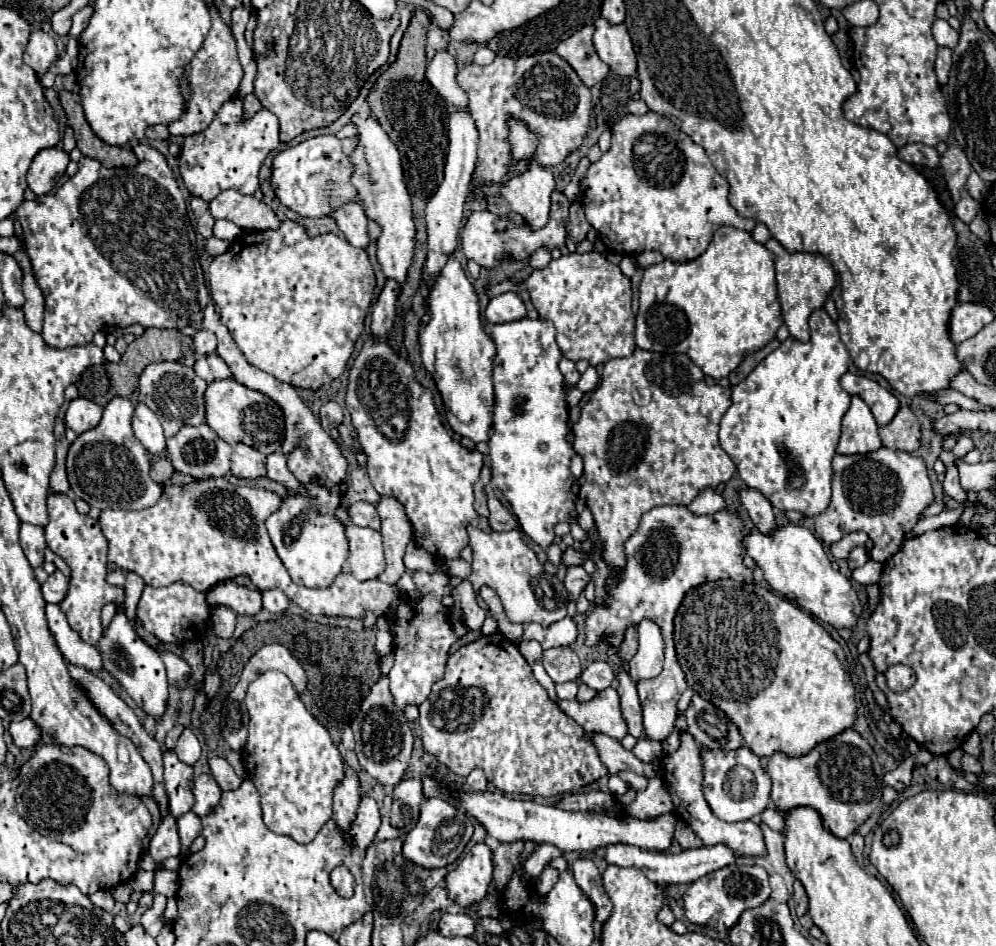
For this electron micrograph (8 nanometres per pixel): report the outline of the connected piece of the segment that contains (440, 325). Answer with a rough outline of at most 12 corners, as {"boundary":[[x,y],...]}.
{"boundary":[[455,256],[419,334],[449,426],[489,440],[495,344]]}

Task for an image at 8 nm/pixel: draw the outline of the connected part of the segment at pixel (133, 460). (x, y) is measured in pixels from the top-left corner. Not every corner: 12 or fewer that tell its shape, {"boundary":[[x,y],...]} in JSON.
{"boundary":[[129,398],[69,448],[71,494],[101,510],[157,504]]}

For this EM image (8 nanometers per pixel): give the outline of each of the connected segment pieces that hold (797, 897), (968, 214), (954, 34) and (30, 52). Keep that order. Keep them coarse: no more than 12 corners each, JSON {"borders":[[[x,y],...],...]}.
{"borders":[[[799,880],[793,884],[797,916],[807,912],[807,894]],[[963,194],[955,214],[969,224],[977,216],[977,202]],[[947,20],[933,24],[933,36],[939,46],[955,48],[959,32]],[[33,30],[25,64],[45,74],[57,60],[55,40]]]}

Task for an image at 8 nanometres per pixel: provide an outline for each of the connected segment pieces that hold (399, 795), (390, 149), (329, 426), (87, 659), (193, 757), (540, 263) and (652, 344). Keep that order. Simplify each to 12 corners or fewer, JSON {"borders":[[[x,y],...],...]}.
{"borders":[[[421,780],[399,782],[389,800],[399,800],[411,808],[411,822],[419,818],[425,800]],[[353,116],[353,184],[383,226],[377,260],[399,286],[415,226],[397,146],[375,118]],[[325,402],[319,410],[321,426],[331,432],[345,418],[337,402]],[[59,604],[45,616],[63,656],[77,666],[103,672],[101,656],[65,620]],[[191,728],[175,744],[175,754],[185,764],[195,764],[201,744]],[[543,248],[529,258],[531,268],[545,268],[551,254]],[[721,226],[639,286],[635,344],[729,376],[783,314],[775,256]]]}

